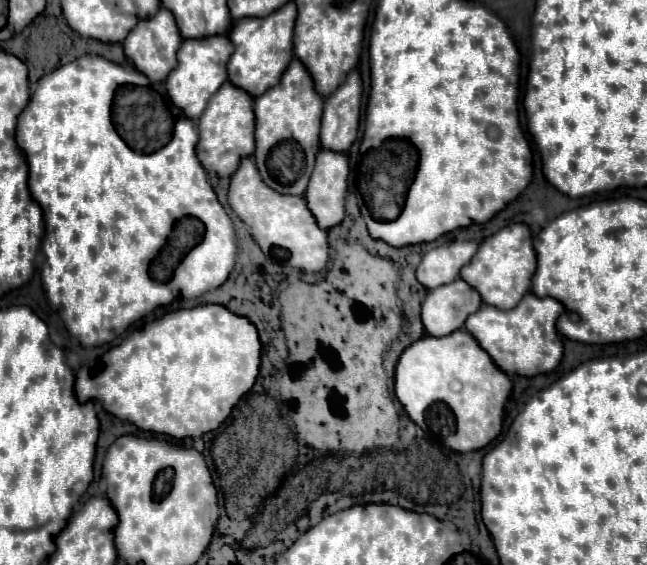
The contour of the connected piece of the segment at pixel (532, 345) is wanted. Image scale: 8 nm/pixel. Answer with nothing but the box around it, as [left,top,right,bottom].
[464,293,564,377]

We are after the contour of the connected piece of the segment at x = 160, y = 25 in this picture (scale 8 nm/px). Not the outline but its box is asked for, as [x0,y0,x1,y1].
[122,7,182,81]

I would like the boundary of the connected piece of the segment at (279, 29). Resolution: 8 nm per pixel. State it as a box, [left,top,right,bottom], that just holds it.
[228,1,296,97]

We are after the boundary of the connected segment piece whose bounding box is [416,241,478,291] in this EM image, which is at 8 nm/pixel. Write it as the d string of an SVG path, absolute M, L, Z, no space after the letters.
M464 241L464 243L454 243L454 247L436 247L428 251L422 257L422 263L418 265L416 279L430 291L440 285L452 283L458 279L460 267L470 263L474 257L478 245L474 241Z

